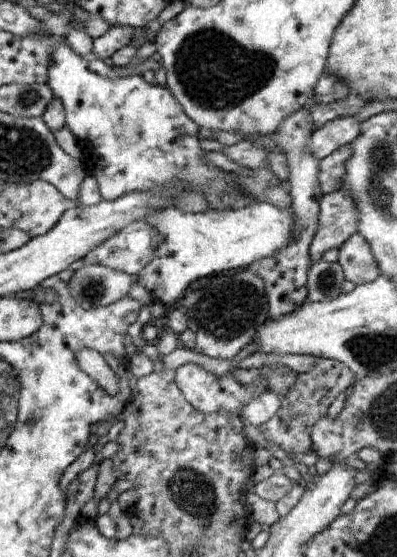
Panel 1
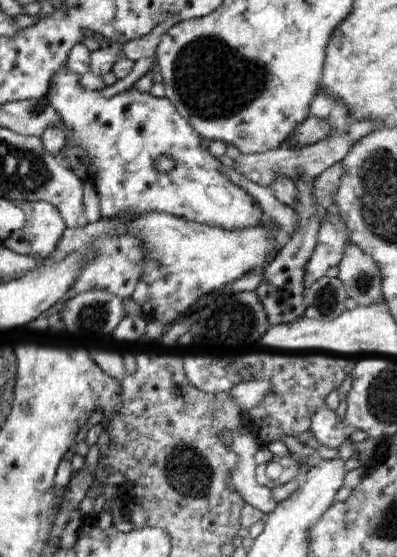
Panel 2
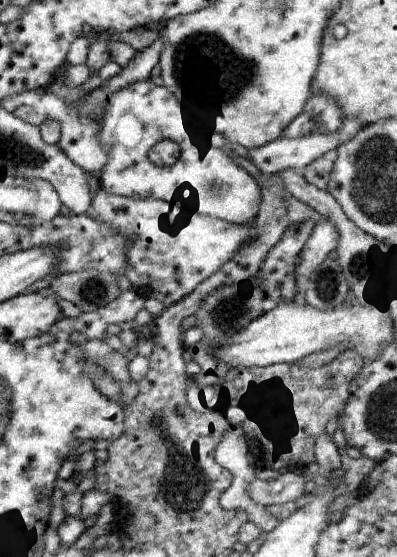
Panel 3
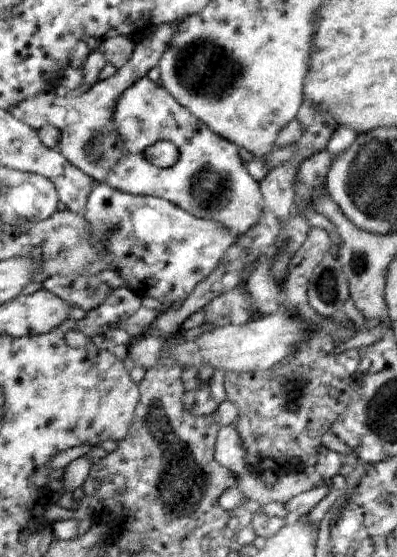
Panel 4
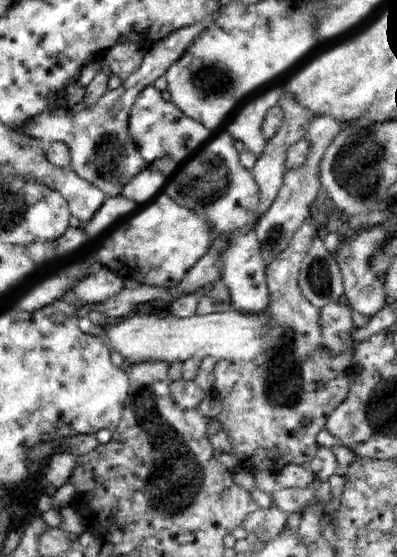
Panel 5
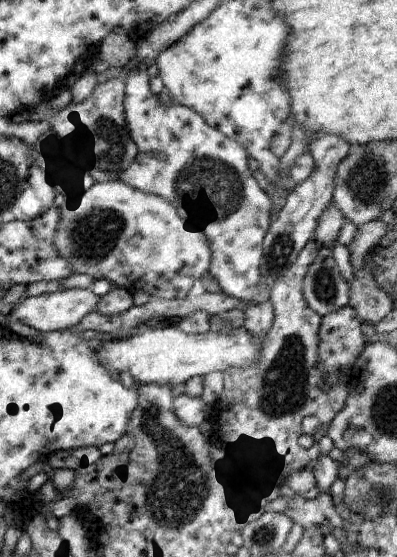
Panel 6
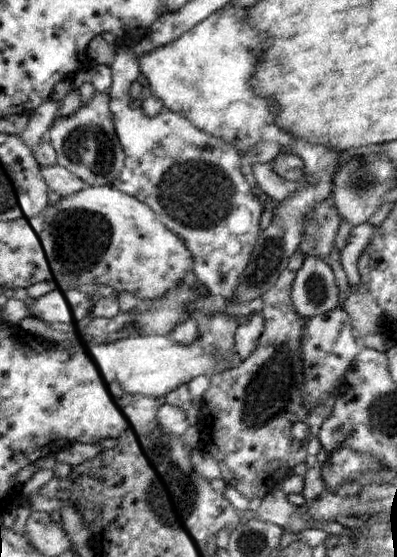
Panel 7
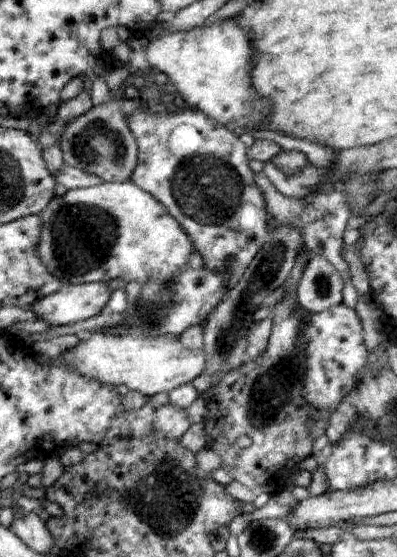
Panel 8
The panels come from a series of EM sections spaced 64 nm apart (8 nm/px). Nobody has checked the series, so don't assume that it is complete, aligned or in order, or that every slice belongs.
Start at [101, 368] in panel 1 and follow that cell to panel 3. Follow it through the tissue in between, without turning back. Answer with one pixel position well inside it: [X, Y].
[168, 489]

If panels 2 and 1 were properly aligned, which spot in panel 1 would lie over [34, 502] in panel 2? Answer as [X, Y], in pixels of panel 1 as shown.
[34, 511]

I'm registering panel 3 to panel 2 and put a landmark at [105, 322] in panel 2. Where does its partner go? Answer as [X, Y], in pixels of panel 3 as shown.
[105, 296]

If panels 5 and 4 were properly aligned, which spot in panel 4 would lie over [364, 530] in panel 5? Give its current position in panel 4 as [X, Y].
[366, 533]

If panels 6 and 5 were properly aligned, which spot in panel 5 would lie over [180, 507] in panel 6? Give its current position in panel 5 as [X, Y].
[175, 500]

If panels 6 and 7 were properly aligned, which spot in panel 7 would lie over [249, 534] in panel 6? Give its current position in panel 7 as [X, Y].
[237, 540]

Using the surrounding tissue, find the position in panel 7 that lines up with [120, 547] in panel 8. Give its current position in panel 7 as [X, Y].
[126, 544]

